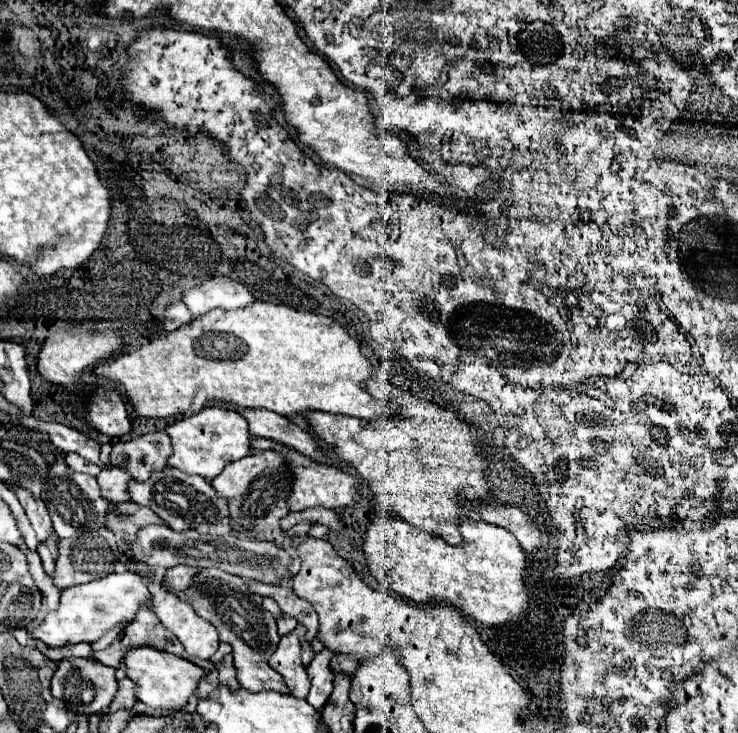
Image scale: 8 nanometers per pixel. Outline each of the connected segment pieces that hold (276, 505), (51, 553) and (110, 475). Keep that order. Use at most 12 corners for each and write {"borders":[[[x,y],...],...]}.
{"borders":[[[280,454],[230,462],[210,484],[234,530],[278,544],[292,474]],[[56,538],[38,542],[36,548],[48,576],[54,576]],[[104,468],[98,476],[102,498],[128,502],[130,474]]]}

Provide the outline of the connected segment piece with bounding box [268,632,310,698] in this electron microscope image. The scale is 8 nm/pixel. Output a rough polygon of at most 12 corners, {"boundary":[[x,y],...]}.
{"boundary":[[294,632],[282,636],[270,668],[282,674],[290,696],[306,698],[308,674]]}

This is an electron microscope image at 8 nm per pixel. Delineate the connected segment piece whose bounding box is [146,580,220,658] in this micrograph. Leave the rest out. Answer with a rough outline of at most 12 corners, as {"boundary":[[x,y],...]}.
{"boundary":[[148,580],[154,614],[190,656],[210,658],[218,632],[192,606]]}

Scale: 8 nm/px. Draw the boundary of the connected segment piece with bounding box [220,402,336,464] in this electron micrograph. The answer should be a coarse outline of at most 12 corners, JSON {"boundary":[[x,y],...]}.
{"boundary":[[220,402],[238,410],[250,426],[250,434],[274,440],[310,456],[326,460],[316,438],[270,410],[246,410],[232,402]]}

